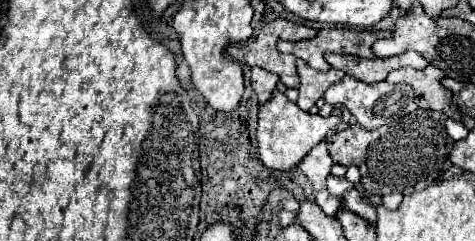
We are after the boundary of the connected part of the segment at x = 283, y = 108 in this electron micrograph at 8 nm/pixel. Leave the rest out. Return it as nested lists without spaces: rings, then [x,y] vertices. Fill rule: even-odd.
[[[276,89],[272,97],[264,105],[260,105],[260,113],[258,113],[256,139],[258,139],[260,161],[270,169],[290,171],[310,153],[312,147],[324,141],[330,131],[336,131],[340,121],[342,119],[336,115],[322,117],[322,115],[312,115],[308,111],[302,111],[298,109],[296,103],[292,103],[284,93]]]

